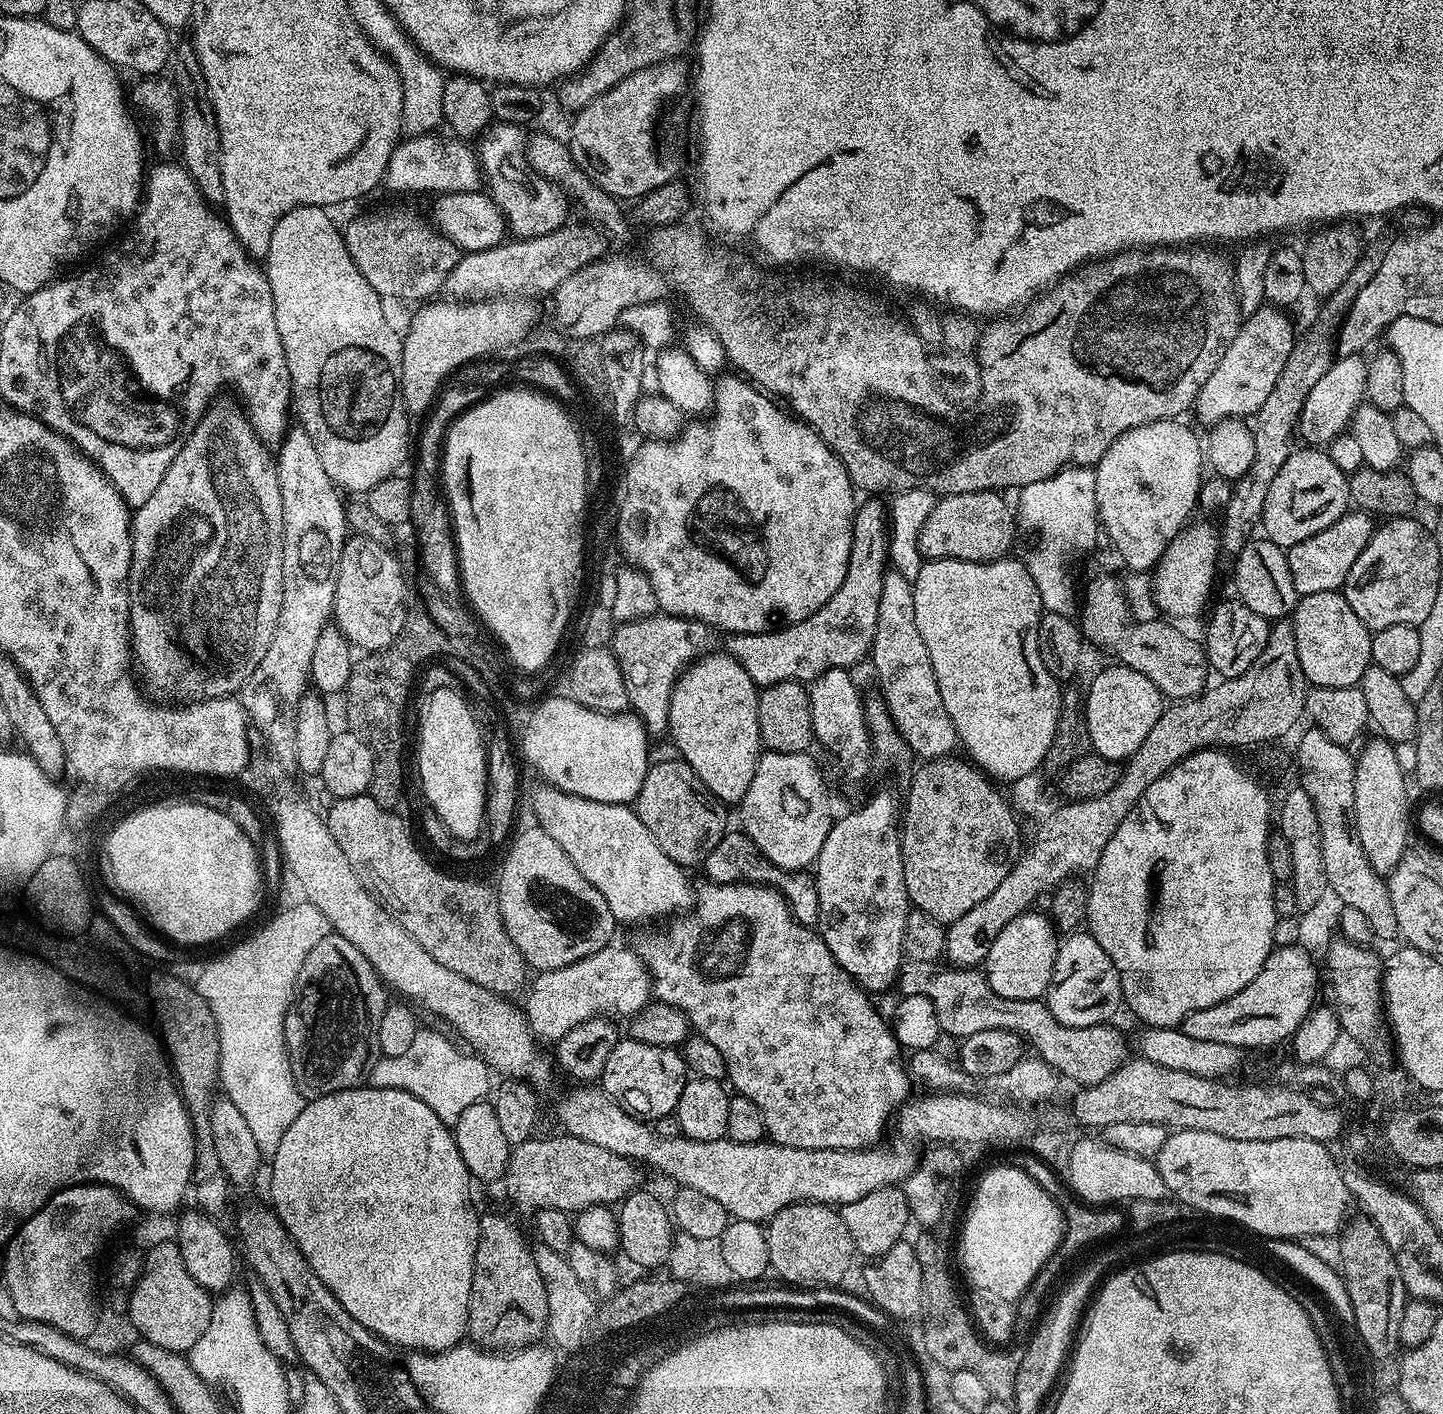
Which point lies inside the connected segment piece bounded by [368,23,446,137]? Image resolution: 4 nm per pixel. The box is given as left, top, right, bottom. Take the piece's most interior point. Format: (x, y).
(422, 80)

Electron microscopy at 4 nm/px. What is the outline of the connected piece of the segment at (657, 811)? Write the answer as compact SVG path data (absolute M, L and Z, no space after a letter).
M679 758L660 760L657 764L655 761L649 767L642 790L636 795L634 809L663 854L681 866L703 865L710 850L718 846L730 828L724 813L727 812L726 805L708 789L702 778L698 778L698 774L694 774L688 763Z

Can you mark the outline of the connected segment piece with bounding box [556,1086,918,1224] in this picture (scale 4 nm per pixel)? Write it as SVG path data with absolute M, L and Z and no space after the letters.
M576 1086L572 1094L561 1100L560 1105L556 1108L560 1114L560 1120L564 1123L563 1128L567 1135L577 1136L582 1138L586 1142L594 1142L594 1146L603 1146L605 1150L610 1150L614 1154L619 1156L625 1156L630 1161L639 1162L641 1165L647 1166L650 1164L652 1167L657 1168L664 1176L669 1176L673 1180L673 1185L681 1188L693 1188L699 1190L702 1194L707 1194L709 1198L714 1198L718 1201L721 1206L726 1206L729 1217L733 1221L745 1220L746 1222L752 1222L760 1224L761 1222L767 1222L772 1219L774 1214L778 1214L778 1210L782 1210L786 1206L791 1204L830 1204L833 1206L843 1206L850 1202L858 1202L858 1198L866 1198L866 1194L874 1194L874 1190L882 1190L883 1188L894 1188L903 1185L904 1181L908 1179L909 1174L916 1168L916 1161L918 1159L917 1153L907 1152L904 1148L884 1148L885 1146L873 1146L871 1148L865 1148L859 1152L851 1152L850 1150L806 1150L805 1148L795 1148L794 1146L782 1146L781 1144L774 1144L769 1142L767 1139L763 1139L755 1144L754 1142L734 1142L730 1139L715 1140L714 1142L698 1142L697 1140L691 1140L685 1136L662 1136L658 1135L655 1127L651 1123L645 1122L632 1115L631 1112L616 1103L615 1100L609 1098L604 1093L603 1088L599 1086Z

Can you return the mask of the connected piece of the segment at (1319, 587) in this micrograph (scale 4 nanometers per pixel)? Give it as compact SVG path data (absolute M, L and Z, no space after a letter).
M1349 510L1342 518L1338 518L1338 522L1326 526L1326 530L1287 549L1290 578L1294 582L1297 597L1343 589L1346 574L1350 574L1350 566L1354 566L1358 554L1366 550L1366 542L1370 542L1373 531L1374 520L1369 513Z

